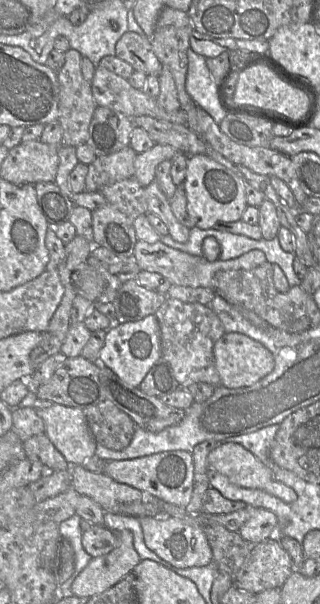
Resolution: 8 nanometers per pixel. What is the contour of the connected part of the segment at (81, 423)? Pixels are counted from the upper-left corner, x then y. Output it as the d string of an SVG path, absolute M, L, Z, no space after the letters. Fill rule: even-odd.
M53 404L36 412L44 421L45 434L70 465L82 465L96 455L97 443L81 409Z

